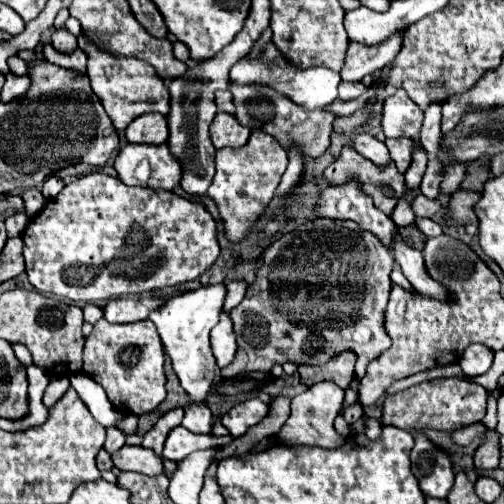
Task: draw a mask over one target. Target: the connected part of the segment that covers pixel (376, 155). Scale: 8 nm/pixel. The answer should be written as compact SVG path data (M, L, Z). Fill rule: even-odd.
M358 134L354 136L354 142L352 142L354 150L360 152L364 158L372 160L376 166L388 166L390 164L390 154L388 154L388 148L384 142L376 140L374 136L370 134Z

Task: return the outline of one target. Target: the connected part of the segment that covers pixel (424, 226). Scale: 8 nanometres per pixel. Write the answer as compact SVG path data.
M416 218L416 220L414 220L414 226L416 226L422 234L426 234L426 236L440 236L440 234L442 234L440 224L436 224L436 222L430 220L430 218Z

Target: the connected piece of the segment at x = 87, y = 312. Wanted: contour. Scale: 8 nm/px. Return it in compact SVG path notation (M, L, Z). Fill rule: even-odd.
M88 304L84 306L84 320L90 322L90 324L96 324L100 318L102 318L102 308L98 304Z

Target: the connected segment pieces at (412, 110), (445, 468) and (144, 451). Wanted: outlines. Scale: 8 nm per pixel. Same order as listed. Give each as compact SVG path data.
M400 90L384 102L382 130L386 138L418 138L422 118L422 110L408 98L406 92Z
M422 432L416 436L416 444L410 452L412 474L418 480L420 490L426 496L446 500L454 484L452 462L446 452L438 450Z
M126 444L118 452L112 454L112 462L118 470L140 472L146 476L156 476L156 474L166 472L162 458L144 446L128 446Z

